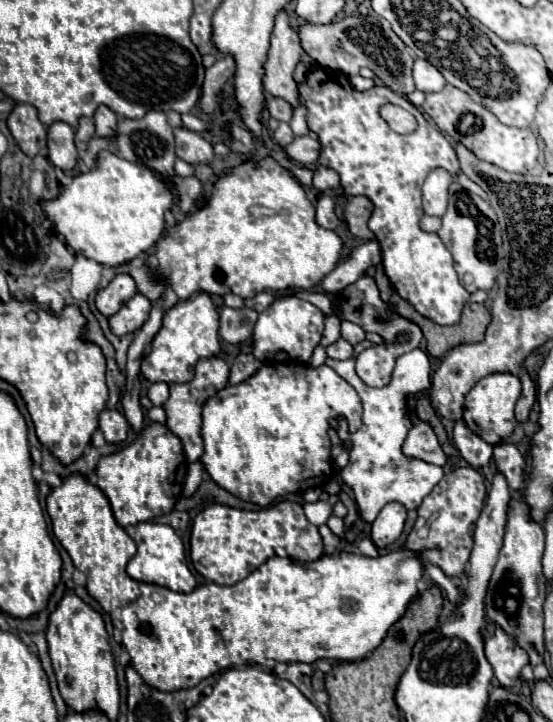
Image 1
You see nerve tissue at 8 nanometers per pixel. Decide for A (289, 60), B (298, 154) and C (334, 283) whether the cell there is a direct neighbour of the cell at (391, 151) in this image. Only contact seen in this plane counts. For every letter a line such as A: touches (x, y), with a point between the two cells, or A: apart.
A: touches (299, 92)
B: touches (320, 150)
C: touches (380, 249)

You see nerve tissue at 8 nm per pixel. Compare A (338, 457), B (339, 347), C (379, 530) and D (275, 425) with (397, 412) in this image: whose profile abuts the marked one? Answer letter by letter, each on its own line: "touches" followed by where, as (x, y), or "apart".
A: touches (348, 459)
B: touches (340, 359)
C: touches (386, 505)
D: touches (357, 395)

